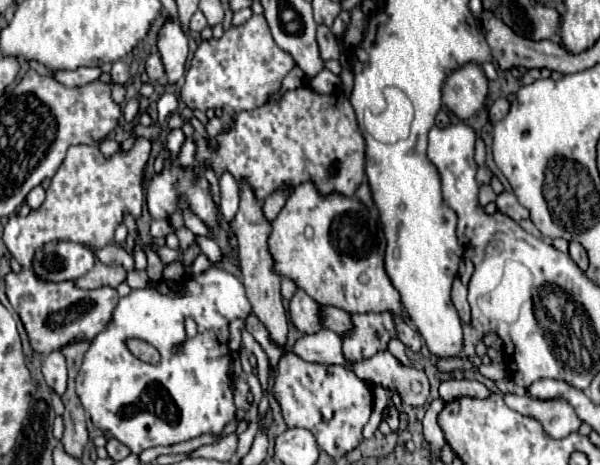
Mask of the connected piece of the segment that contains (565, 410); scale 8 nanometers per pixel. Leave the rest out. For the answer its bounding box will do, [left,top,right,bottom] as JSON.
[504,393,582,439]

